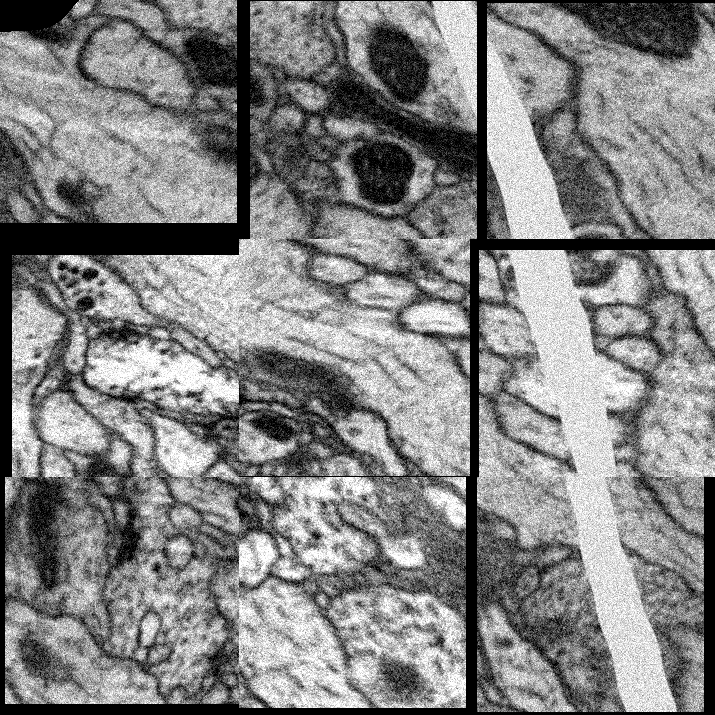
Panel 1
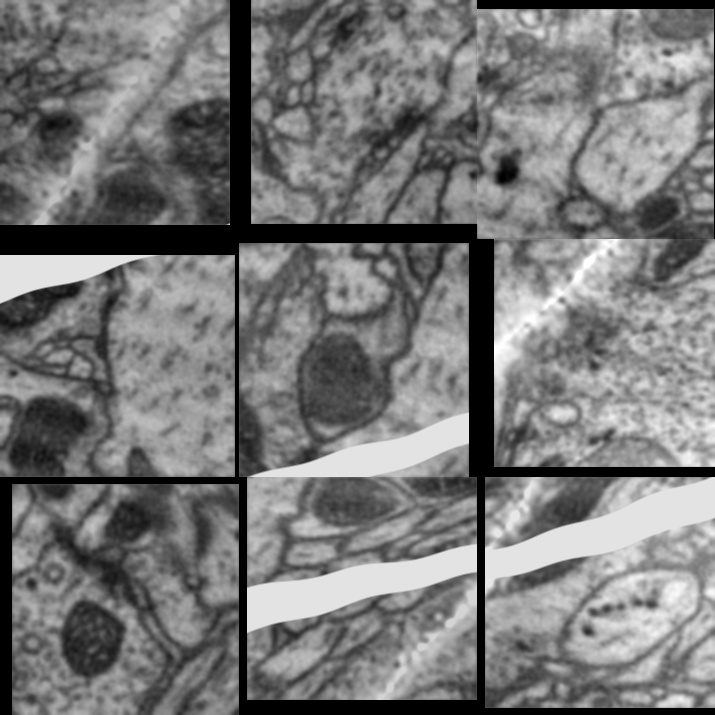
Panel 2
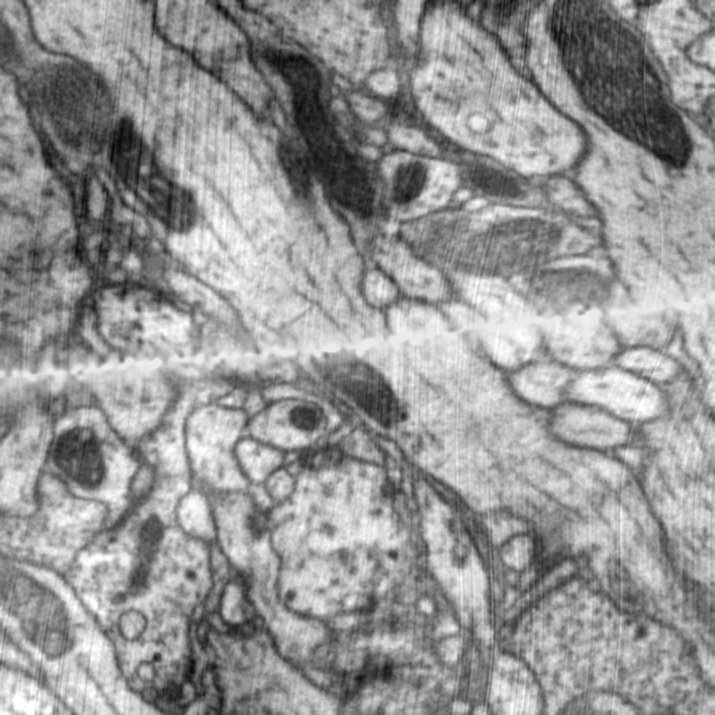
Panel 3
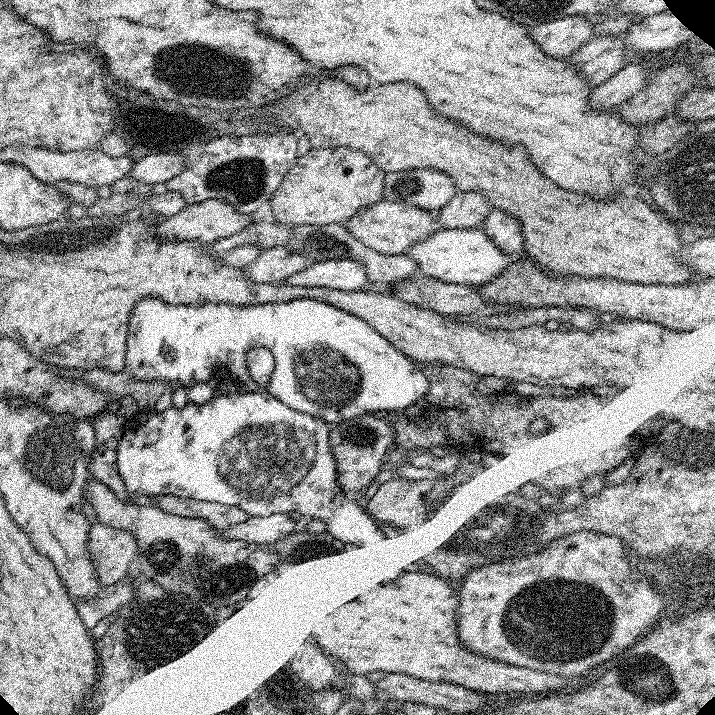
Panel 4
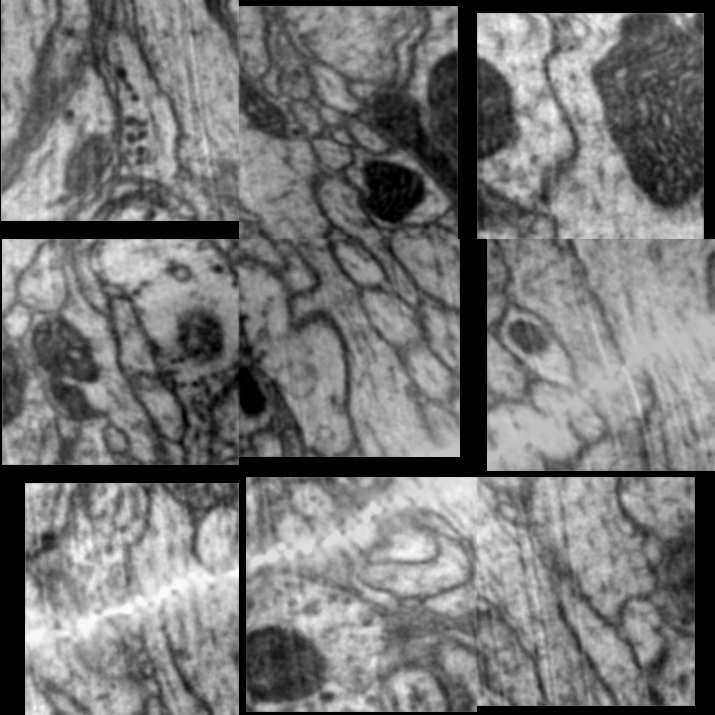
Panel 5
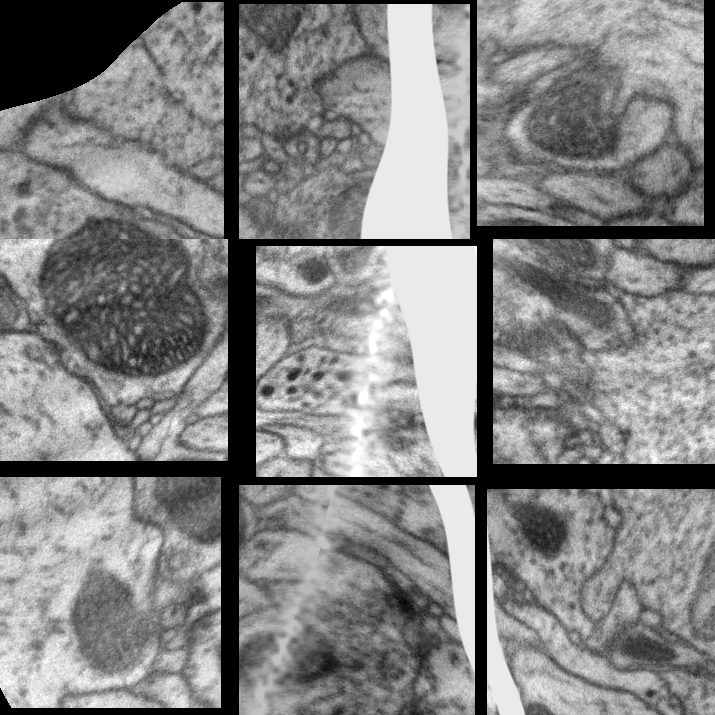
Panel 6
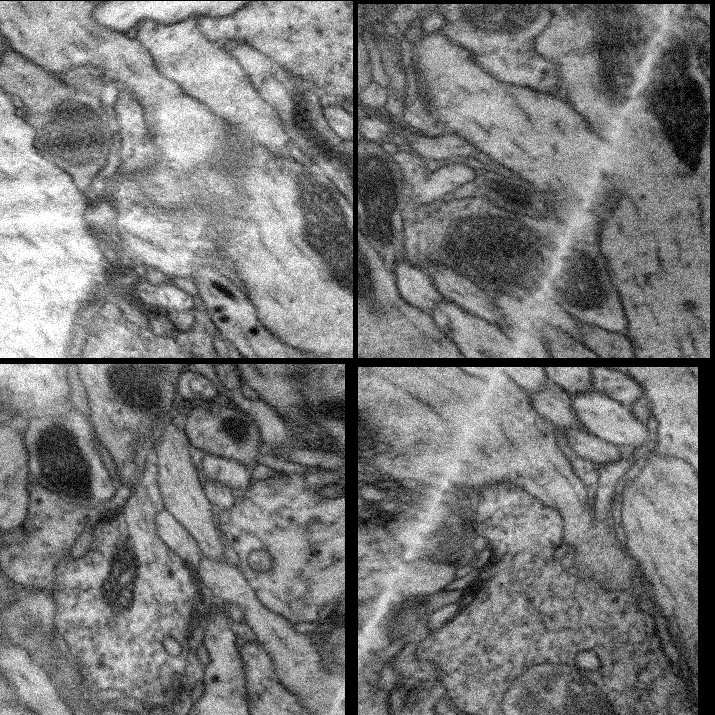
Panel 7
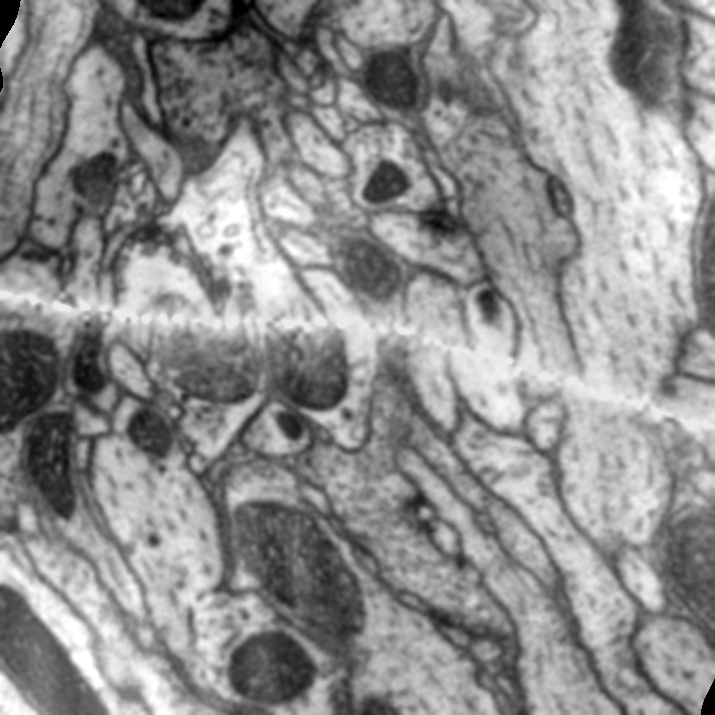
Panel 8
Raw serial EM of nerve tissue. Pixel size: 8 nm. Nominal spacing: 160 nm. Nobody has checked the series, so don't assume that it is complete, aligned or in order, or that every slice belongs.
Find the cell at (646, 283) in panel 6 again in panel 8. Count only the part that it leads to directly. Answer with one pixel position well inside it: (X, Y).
(324, 283)

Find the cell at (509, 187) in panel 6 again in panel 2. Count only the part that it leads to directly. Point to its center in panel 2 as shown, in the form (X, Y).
(464, 509)

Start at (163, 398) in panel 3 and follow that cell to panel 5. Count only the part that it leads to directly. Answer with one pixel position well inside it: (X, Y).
(41, 288)

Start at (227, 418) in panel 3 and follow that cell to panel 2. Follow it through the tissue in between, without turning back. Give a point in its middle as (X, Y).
(472, 68)

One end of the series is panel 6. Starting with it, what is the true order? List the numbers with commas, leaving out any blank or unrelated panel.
6, 2, 7, 3, 1, 5, 4, 8

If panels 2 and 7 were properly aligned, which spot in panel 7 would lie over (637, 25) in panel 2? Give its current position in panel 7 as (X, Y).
(555, 30)

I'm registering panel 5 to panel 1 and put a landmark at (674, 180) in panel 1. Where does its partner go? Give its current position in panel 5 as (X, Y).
(644, 319)

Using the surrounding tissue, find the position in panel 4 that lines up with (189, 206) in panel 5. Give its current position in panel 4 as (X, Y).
(162, 393)

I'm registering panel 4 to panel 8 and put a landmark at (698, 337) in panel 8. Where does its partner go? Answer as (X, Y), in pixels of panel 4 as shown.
(517, 42)

